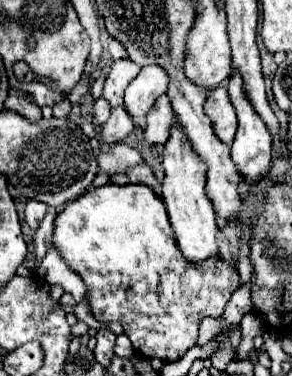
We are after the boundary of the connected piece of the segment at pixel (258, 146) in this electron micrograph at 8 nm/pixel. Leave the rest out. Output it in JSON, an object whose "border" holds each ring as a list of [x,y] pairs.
{"border":[[[237,71],[231,73],[231,79],[229,79],[229,85],[227,85],[227,91],[229,91],[229,97],[231,97],[231,103],[237,111],[237,119],[239,119],[239,129],[235,133],[235,139],[231,143],[231,159],[233,163],[237,165],[239,173],[243,177],[249,177],[249,179],[259,179],[263,177],[263,173],[271,167],[271,133],[265,125],[265,121],[257,115],[257,111],[253,109],[249,97],[245,95],[245,89],[243,89],[243,79]]]}

